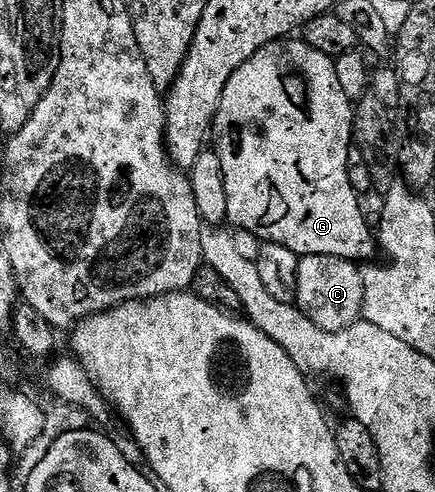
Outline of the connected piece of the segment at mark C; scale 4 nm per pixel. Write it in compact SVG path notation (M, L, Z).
M308 254L300 257L297 272L295 302L317 328L337 332L360 321L363 313L363 272L354 262L346 258L330 258Z

